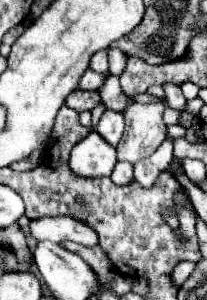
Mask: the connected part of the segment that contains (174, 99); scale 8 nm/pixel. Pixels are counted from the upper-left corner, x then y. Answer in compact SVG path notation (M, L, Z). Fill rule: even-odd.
M162 84L162 88L164 88L164 94L166 94L168 106L174 108L174 110L182 110L184 104L186 104L186 98L184 98L180 86L176 86L176 84Z

